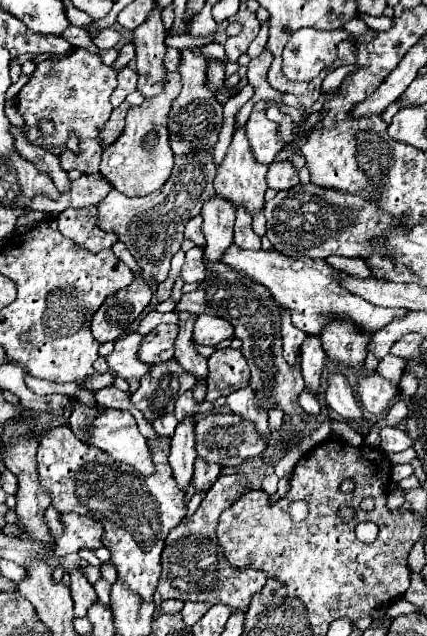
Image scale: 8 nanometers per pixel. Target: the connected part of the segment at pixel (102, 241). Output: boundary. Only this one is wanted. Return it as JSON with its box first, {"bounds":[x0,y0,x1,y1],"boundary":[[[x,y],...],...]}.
{"bounds":[58,207,118,251],"boundary":[[[96,207],[84,209],[66,209],[58,215],[58,229],[64,237],[70,237],[80,247],[90,251],[102,251],[112,247],[118,237],[114,233],[106,233],[96,225]]]}

